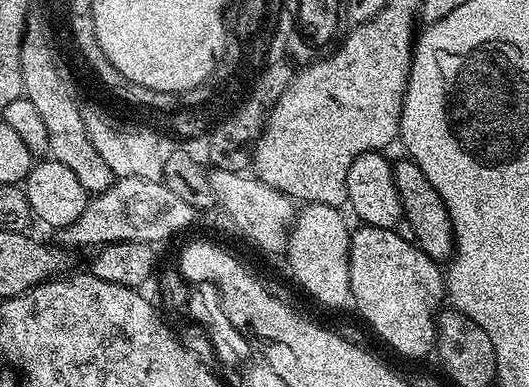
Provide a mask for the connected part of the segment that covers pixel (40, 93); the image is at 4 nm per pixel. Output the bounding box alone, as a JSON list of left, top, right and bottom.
[20,31,116,193]

